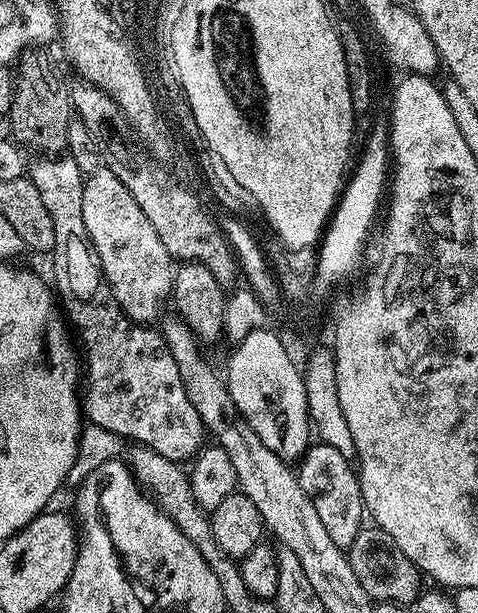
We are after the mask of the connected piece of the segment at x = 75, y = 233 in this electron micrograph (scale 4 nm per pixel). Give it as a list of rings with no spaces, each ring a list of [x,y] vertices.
[[[69,154],[40,159],[44,160],[29,165],[28,178],[40,190],[40,199],[52,214],[52,226],[56,226],[52,284],[61,311],[68,317],[84,353],[85,419],[131,441],[147,444],[170,461],[187,463],[203,447],[204,429],[182,385],[176,358],[172,358],[172,350],[168,350],[157,327],[134,323],[113,296],[84,226],[83,169]]]

